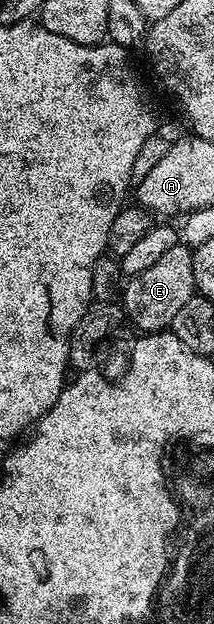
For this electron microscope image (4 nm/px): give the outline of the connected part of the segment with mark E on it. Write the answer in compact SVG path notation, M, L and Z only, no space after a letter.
M177 244L169 248L145 272L132 274L126 279L121 290L123 296L122 313L139 329L139 332L157 334L166 331L170 327L173 316L184 306L185 300L196 297L195 281L193 280L193 256L192 247Z

